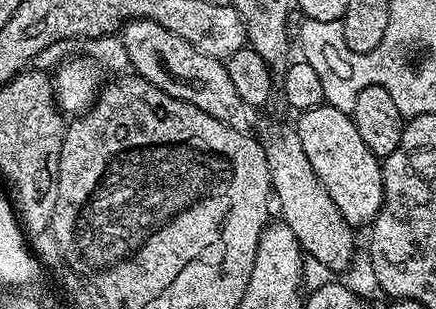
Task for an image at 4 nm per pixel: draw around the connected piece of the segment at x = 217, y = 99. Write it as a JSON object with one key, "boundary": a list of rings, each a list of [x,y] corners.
{"boundary":[[[133,19],[122,26],[119,38],[125,47],[128,66],[142,79],[179,101],[195,105],[195,109],[203,109],[203,113],[211,113],[215,121],[223,121],[232,127],[242,126],[243,104],[239,93],[235,93],[231,77],[227,77],[227,73],[217,65],[205,65],[209,67],[197,71],[197,50],[188,41],[183,41],[183,37],[163,29],[163,25],[155,25],[155,21],[150,19]]]}

